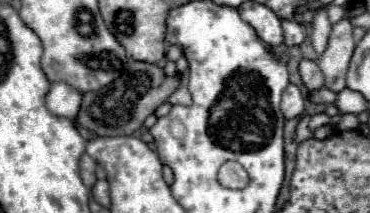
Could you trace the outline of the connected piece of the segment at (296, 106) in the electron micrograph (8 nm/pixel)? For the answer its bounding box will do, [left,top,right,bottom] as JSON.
[281,84,303,118]

